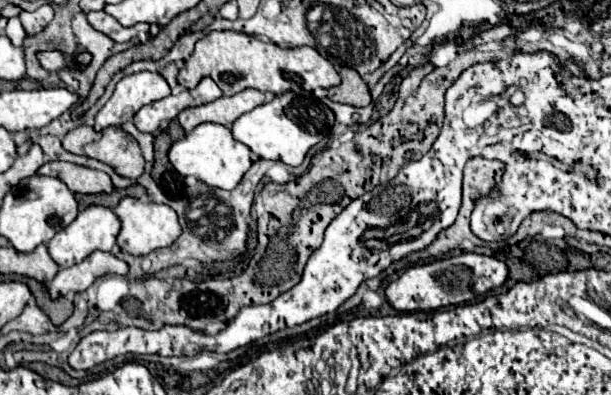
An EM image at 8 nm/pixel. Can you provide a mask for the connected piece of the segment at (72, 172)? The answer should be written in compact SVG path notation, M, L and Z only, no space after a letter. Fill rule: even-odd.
M67 161L43 163L39 173L49 175L49 177L59 177L73 193L97 195L97 193L111 193L113 191L113 183L107 173L97 171L97 169L89 169L89 167L81 167L75 163L67 163Z

